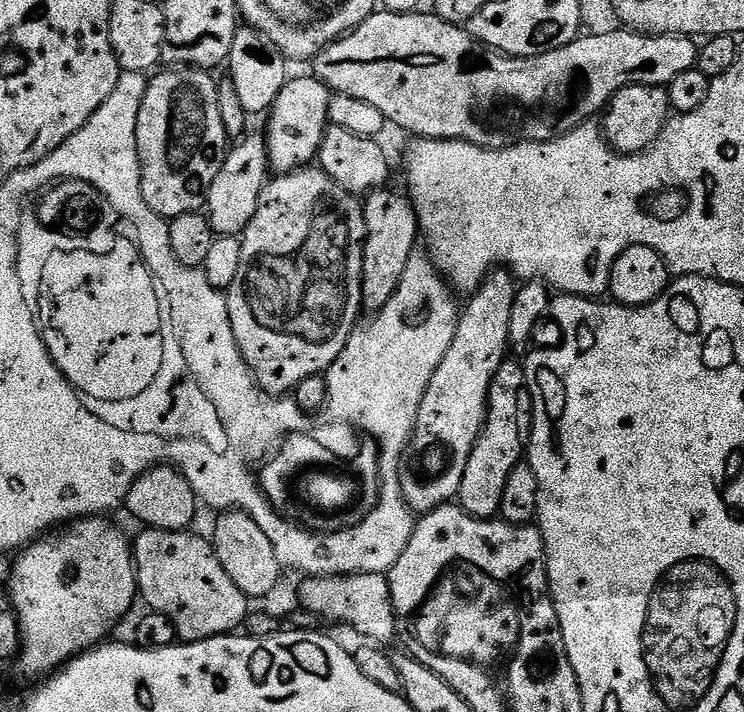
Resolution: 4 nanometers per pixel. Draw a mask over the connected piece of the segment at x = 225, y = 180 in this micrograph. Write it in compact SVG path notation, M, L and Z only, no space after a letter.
M245 135L225 155L224 162L220 165L218 174L208 191L206 215L216 236L239 237L244 233L246 226L250 226L250 218L254 218L258 210L264 185L270 179L268 141L263 135L252 135Z

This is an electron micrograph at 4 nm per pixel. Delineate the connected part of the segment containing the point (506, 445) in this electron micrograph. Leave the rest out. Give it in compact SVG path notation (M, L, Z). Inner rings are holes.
M512 358L505 359L504 365L498 370L498 374L494 374L494 378L490 382L488 415L484 417L484 428L466 462L466 474L462 474L462 486L458 497L460 507L465 508L471 516L477 516L480 520L491 520L499 513L502 490L506 490L506 478L510 478L516 465L521 463L526 444L522 436L520 440L520 396L522 400L525 388L523 363L515 364Z

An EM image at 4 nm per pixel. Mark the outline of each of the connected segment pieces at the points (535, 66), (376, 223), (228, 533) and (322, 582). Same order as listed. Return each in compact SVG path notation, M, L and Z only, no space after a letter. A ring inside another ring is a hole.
M377 10L366 18L354 31L347 36L341 36L335 40L330 47L317 54L310 64L311 75L317 80L328 85L333 93L350 98L358 98L362 102L370 102L370 106L375 106L377 110L382 110L385 121L389 125L397 124L404 132L413 132L411 135L416 138L426 140L461 140L470 142L479 148L509 148L522 142L538 142L539 140L552 140L556 136L566 134L574 130L579 124L591 121L592 115L599 113L607 105L608 101L621 92L624 88L629 88L635 84L658 88L667 86L678 74L695 67L697 41L690 36L649 36L643 32L631 30L613 30L610 34L594 36L591 34L581 35L575 40L571 40L566 46L558 50L550 50L541 56L505 56L503 52L493 52L484 47L480 41L475 40L461 25L451 24L435 14L423 16L423 11L413 10L410 12L389 12L387 10Z
M389 190L367 193L364 209L364 261L362 262L362 304L369 313L375 314L386 306L390 296L402 280L403 270L410 256L418 248L416 209L407 195L399 196ZM417 240L417 244L416 244ZM369 308L369 310L368 310Z
M224 510L217 516L220 517L216 520L214 547L218 562L222 562L222 570L230 574L230 582L234 582L234 586L238 586L238 590L242 590L242 594L249 598L270 595L280 584L282 561L268 535L245 512Z
M360 572L357 576L330 576L327 578L308 578L303 581L305 584L300 588L299 607L305 613L313 617L321 616L324 620L337 620L340 624L349 624L352 628L357 628L364 636L369 636L369 641L377 645L387 645L387 640L395 641L398 633L396 631L396 611L392 608L390 598L390 586L387 575L378 572Z

